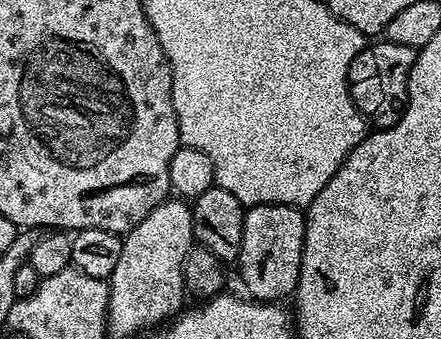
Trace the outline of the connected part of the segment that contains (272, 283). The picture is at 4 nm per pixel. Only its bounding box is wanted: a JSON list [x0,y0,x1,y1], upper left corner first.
[236,204,304,303]

